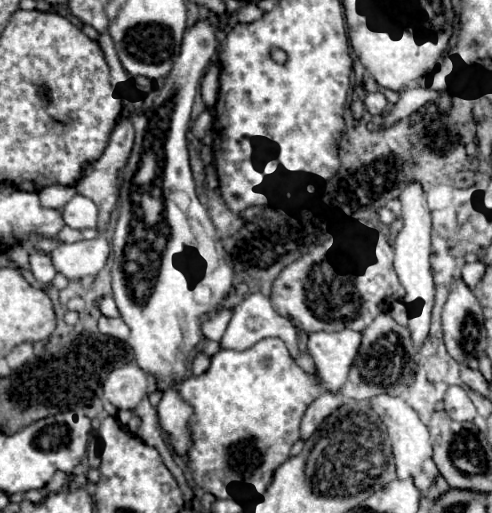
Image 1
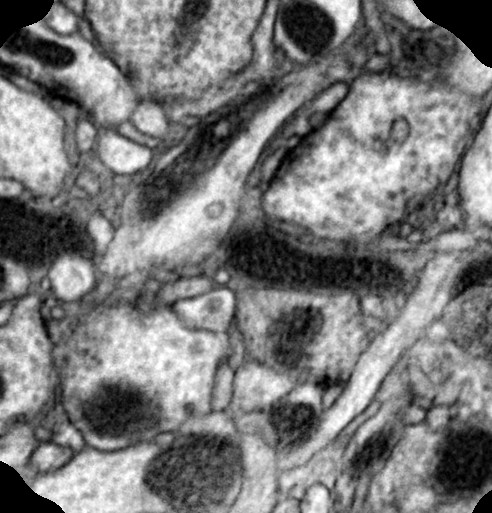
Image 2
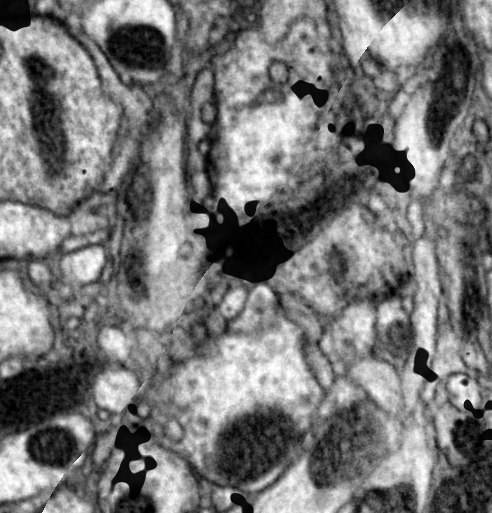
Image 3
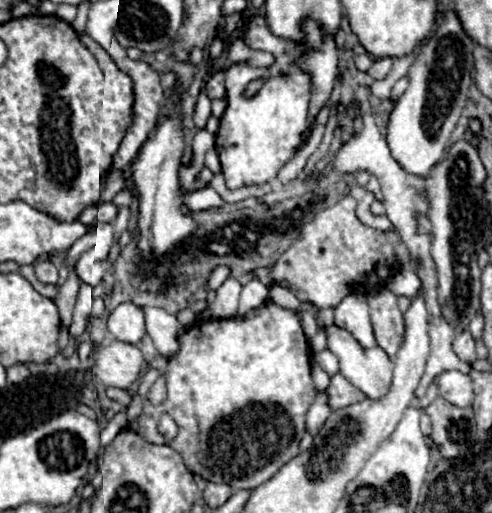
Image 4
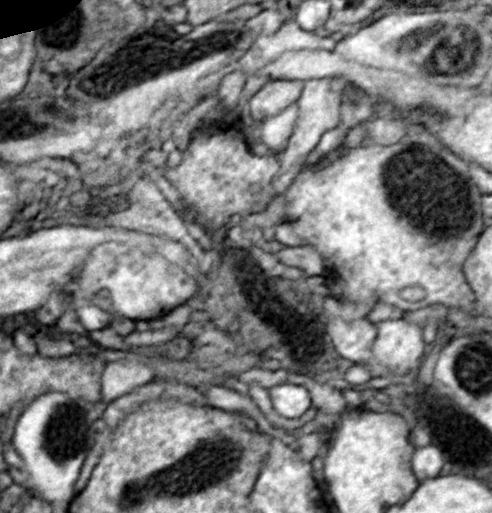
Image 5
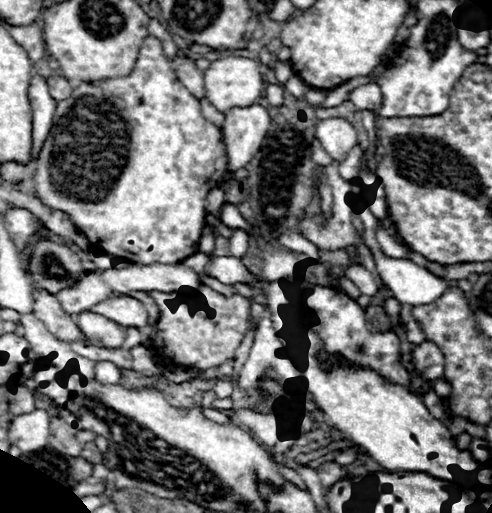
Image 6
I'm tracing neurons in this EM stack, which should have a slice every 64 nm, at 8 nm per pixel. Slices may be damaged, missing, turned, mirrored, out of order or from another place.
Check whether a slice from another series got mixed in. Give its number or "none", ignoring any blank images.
none

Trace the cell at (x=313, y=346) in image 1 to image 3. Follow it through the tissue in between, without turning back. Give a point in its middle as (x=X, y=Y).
(x=357, y=324)

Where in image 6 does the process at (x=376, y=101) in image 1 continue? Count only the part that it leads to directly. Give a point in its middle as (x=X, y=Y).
(x=330, y=472)

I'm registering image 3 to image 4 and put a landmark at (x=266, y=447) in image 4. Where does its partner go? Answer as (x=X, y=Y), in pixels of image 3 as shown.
(x=273, y=450)

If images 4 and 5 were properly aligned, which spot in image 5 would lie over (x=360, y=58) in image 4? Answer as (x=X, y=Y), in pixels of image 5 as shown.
(x=34, y=209)

